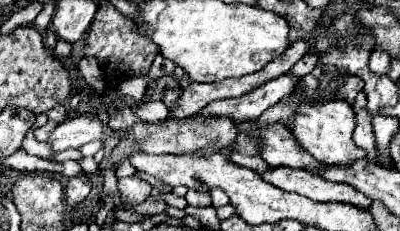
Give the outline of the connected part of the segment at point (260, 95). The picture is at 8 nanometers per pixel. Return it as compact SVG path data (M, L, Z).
M282 74L282 78L274 78L274 82L266 82L252 90L250 94L242 94L238 98L226 98L226 100L214 100L204 110L200 110L204 116L230 116L234 122L254 120L258 114L280 102L282 98L290 96L294 90L294 84L298 78L290 74Z

